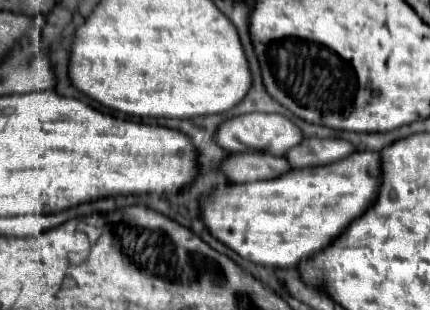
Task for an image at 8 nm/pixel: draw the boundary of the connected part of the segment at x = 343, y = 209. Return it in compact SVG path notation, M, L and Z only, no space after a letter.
M356 151L342 161L314 169L290 169L276 179L222 185L218 193L210 193L210 197L202 201L202 217L206 217L206 229L210 229L214 237L218 237L226 247L236 251L246 261L266 267L298 267L302 259L332 243L356 217L368 209L380 187L378 163L378 153Z

